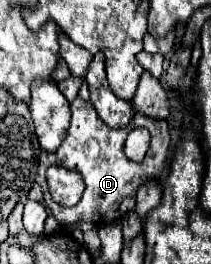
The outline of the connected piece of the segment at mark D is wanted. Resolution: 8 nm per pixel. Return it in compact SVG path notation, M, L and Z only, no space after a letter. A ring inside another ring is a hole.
M76 97L72 101L72 125L68 129L66 141L62 143L62 147L48 155L42 153L40 155L40 167L38 167L38 175L36 181L42 185L44 191L44 203L50 209L50 213L56 217L58 223L66 225L66 223L84 223L84 221L92 221L92 223L112 223L118 221L120 217L120 207L124 203L124 199L134 199L136 189L146 181L146 179L154 179L160 181L162 175L166 171L166 163L168 163L168 149L170 149L170 133L168 133L168 125L166 121L158 121L158 119L150 119L142 113L136 113L134 119L130 121L128 127L124 129L110 129L96 113L96 109L92 107L90 101L82 101L80 97ZM134 127L146 127L152 135L150 141L150 149L144 157L142 163L132 163L124 157L122 147L126 141L126 135L134 129ZM50 165L62 165L70 171L78 171L86 183L84 195L82 199L74 205L74 207L64 207L60 203L56 203L48 191L48 183L46 183L46 169Z

